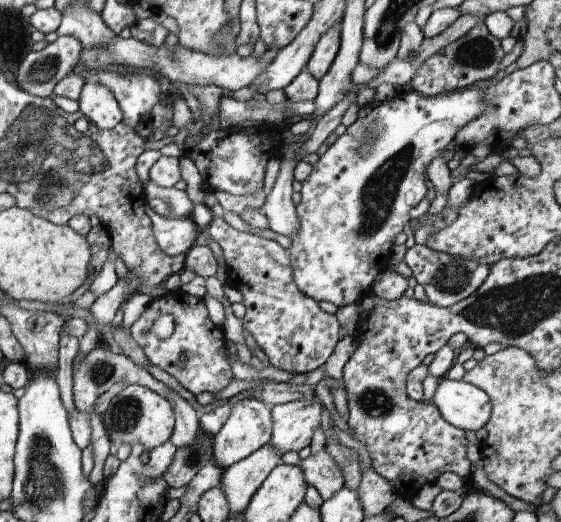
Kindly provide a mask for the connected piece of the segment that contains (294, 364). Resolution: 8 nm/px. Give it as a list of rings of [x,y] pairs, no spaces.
[[[231,226],[227,230],[225,238],[216,240],[216,242],[224,252],[228,283],[242,292],[243,303],[246,306],[243,328],[252,334],[257,346],[268,356],[270,365],[294,374],[306,374],[325,364],[339,341],[338,319],[335,314],[322,310],[314,299],[298,288],[287,250],[274,240],[251,232],[233,229]]]

